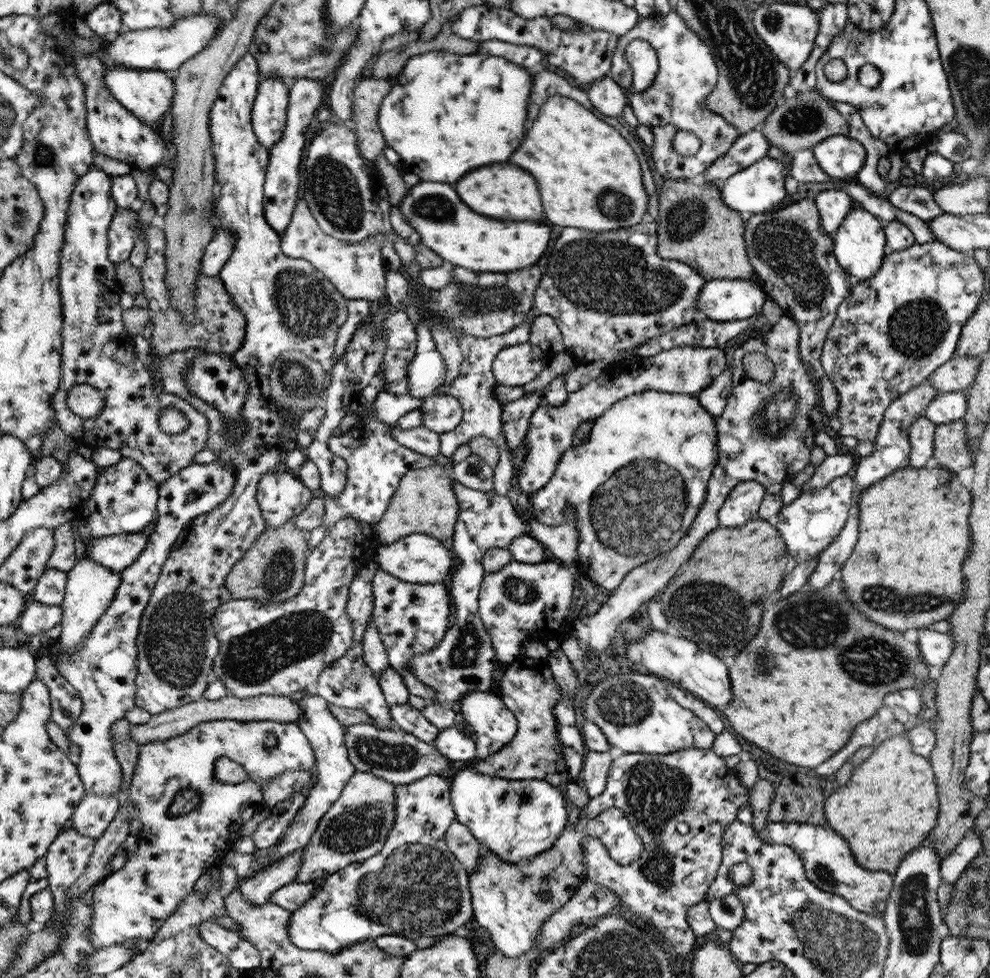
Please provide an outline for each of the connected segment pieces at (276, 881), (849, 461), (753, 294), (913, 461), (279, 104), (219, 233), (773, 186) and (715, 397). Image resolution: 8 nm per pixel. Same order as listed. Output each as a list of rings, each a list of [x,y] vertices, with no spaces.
[[[296,850],[288,856],[284,856],[282,860],[274,862],[272,868],[267,868],[264,871],[247,879],[246,882],[241,882],[238,886],[245,897],[255,905],[263,905],[268,902],[269,894],[272,894],[282,885],[291,883],[295,880],[300,865],[302,865],[302,855],[304,850]]]
[[[826,455],[823,462],[815,467],[815,473],[802,486],[802,491],[819,489],[826,486],[833,478],[847,475],[851,468],[856,467],[857,462],[850,455]]]
[[[755,280],[706,281],[698,297],[698,313],[718,322],[746,320],[760,314],[766,295]]]
[[[921,416],[912,423],[908,433],[908,440],[911,444],[909,454],[909,466],[922,468],[933,456],[933,444],[935,430],[938,424],[930,422],[926,417]]]
[[[281,76],[261,79],[251,110],[251,123],[259,142],[270,151],[283,138],[287,128],[289,88]]]
[[[215,228],[212,242],[208,245],[203,255],[202,270],[206,277],[216,277],[224,268],[224,264],[231,258],[234,252],[236,239],[228,229]]]
[[[766,156],[752,163],[748,168],[729,176],[720,184],[721,199],[726,206],[738,213],[760,214],[778,206],[786,198],[785,176],[790,172],[791,162],[781,162]]]
[[[726,366],[720,376],[716,377],[702,392],[696,394],[699,403],[714,419],[724,412],[727,400],[733,390],[733,385],[732,368]]]

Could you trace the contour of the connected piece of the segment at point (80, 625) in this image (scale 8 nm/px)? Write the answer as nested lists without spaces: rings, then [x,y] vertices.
[[[83,558],[67,572],[65,597],[61,603],[63,618],[62,632],[57,640],[57,649],[78,649],[83,646],[94,624],[102,618],[103,612],[113,601],[116,589],[121,583],[121,576],[109,568],[94,562],[91,558]]]

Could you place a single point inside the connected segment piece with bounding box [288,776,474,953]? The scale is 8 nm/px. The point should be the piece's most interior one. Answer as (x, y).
(414, 887)

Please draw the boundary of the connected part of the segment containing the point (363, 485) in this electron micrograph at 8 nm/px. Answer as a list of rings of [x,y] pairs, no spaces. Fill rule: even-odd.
[[[364,413],[349,431],[339,437],[331,437],[329,449],[346,461],[347,481],[340,496],[335,498],[325,495],[320,487],[312,492],[314,497],[323,500],[325,510],[322,525],[326,528],[329,529],[346,517],[356,518],[363,523],[377,524],[387,513],[391,498],[395,496],[403,477],[408,472],[435,464],[434,457],[424,456],[402,446],[391,433],[395,426],[396,424],[383,423],[374,413]]]

